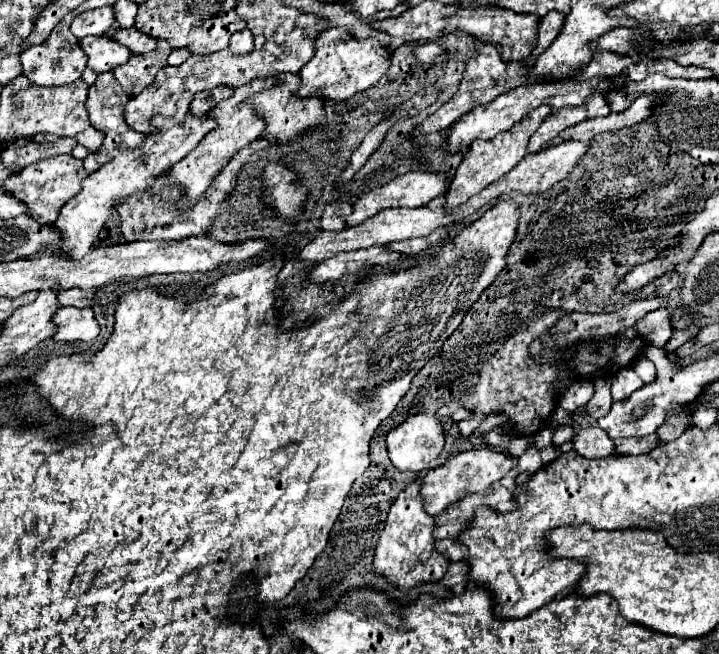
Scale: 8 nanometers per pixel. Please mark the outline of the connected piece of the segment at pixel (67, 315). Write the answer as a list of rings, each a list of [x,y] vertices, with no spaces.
[[[59,308],[53,316],[53,322],[57,326],[53,336],[57,342],[89,342],[99,336],[99,324],[91,308]]]

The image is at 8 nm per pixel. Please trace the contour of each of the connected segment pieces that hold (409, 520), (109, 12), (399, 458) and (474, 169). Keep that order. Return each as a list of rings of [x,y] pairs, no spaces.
[[[419,482],[409,484],[399,494],[399,498],[393,502],[385,528],[383,528],[381,538],[377,540],[377,548],[375,548],[373,570],[379,576],[387,578],[387,582],[399,590],[409,590],[409,588],[415,588],[415,586],[427,584],[427,582],[439,582],[449,566],[445,556],[437,554],[433,548],[435,538],[431,536],[431,532],[433,532],[435,522],[423,510],[423,500],[419,496],[419,488],[421,488]]]
[[[103,6],[103,8],[95,8],[89,12],[79,14],[73,24],[71,24],[71,32],[77,38],[85,38],[85,36],[103,36],[111,30],[115,18],[113,18],[113,8],[111,6]]]
[[[415,414],[387,434],[389,460],[401,472],[421,472],[439,458],[445,446],[443,422],[437,416]]]
[[[541,105],[535,109],[535,112],[529,112],[525,116],[525,120],[513,124],[511,130],[507,132],[501,132],[497,134],[495,138],[491,140],[475,140],[467,152],[463,154],[463,162],[459,164],[457,168],[457,174],[455,174],[455,180],[451,182],[451,188],[447,192],[447,204],[445,204],[445,210],[451,212],[453,208],[465,204],[471,196],[479,194],[483,188],[487,188],[491,182],[495,182],[497,178],[505,176],[511,168],[515,168],[527,154],[527,144],[529,144],[529,138],[531,134],[541,126],[541,122],[545,120],[545,116],[551,114],[552,108],[547,105]]]

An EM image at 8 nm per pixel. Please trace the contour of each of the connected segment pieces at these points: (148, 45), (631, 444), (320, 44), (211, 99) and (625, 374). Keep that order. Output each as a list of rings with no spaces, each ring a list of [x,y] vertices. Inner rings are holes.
[[[115,28],[111,38],[123,46],[127,46],[133,54],[147,54],[157,46],[157,40],[151,40],[151,36],[143,36],[137,28]]]
[[[635,438],[635,440],[615,440],[615,450],[619,454],[649,454],[653,448],[657,448],[659,440],[657,438]]]
[[[331,28],[323,32],[317,40],[317,52],[315,56],[301,68],[301,90],[297,96],[309,98],[331,98],[331,100],[347,100],[357,92],[363,92],[379,82],[379,78],[387,72],[389,60],[393,50],[389,46],[383,46],[377,38],[357,40],[351,32],[343,28]]]
[[[213,88],[211,92],[201,92],[201,94],[195,96],[195,100],[191,102],[191,112],[195,112],[195,114],[209,112],[211,108],[215,108],[217,102],[229,98],[231,92],[233,92],[233,90],[229,90],[229,88]],[[221,90],[225,90],[225,92],[221,94]]]
[[[623,368],[611,380],[613,400],[625,400],[627,396],[631,396],[635,390],[639,390],[643,386],[645,386],[645,382],[635,374],[633,368]]]

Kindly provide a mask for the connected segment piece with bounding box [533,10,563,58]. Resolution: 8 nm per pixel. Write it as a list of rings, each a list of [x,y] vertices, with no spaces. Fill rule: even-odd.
[[[553,10],[545,18],[541,18],[541,22],[539,22],[539,38],[537,38],[539,42],[537,42],[537,48],[533,50],[535,58],[539,54],[543,54],[553,44],[553,40],[559,36],[561,28],[563,28],[563,18],[561,18],[559,12]]]

